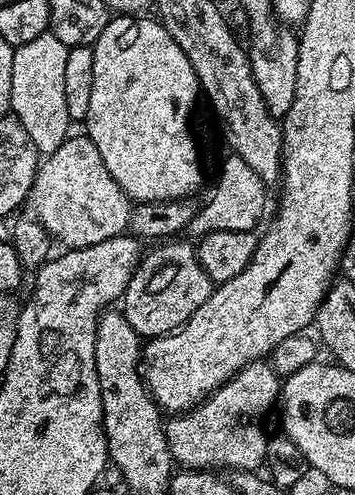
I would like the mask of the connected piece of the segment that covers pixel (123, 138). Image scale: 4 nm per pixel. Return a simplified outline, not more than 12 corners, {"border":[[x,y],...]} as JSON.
{"border":[[150,16],[94,42],[85,133],[135,203],[202,186],[198,77]]}

